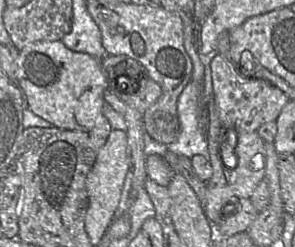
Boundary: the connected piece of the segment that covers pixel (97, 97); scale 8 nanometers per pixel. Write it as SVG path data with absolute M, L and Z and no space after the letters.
M61 40L34 42L19 50L16 81L23 91L26 107L53 127L88 131L104 116L108 83L101 59L71 51Z

